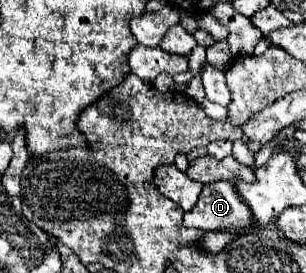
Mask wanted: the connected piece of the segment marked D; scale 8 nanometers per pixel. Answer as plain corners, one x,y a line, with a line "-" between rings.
221,180
213,184
205,184
199,194
197,204
183,218
187,228
201,230
227,230
227,232
259,232
259,224
245,204
245,200
237,194
233,182

